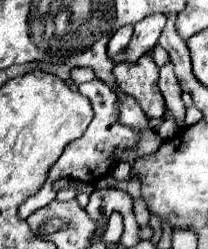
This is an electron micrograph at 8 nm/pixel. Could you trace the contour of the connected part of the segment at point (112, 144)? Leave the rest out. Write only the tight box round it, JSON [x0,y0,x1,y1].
[19,78,137,218]

